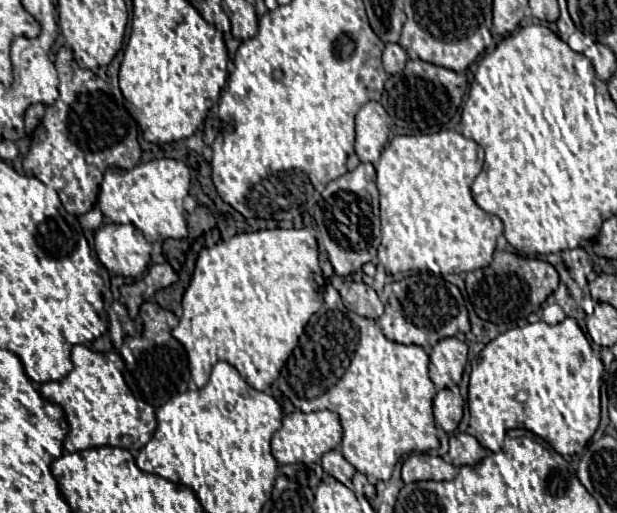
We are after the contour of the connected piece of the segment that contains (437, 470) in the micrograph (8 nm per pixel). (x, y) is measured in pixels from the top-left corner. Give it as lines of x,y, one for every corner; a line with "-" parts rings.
424,452
410,454
402,464
402,480
416,482
416,480
454,480
458,468
444,462
440,456
430,456

